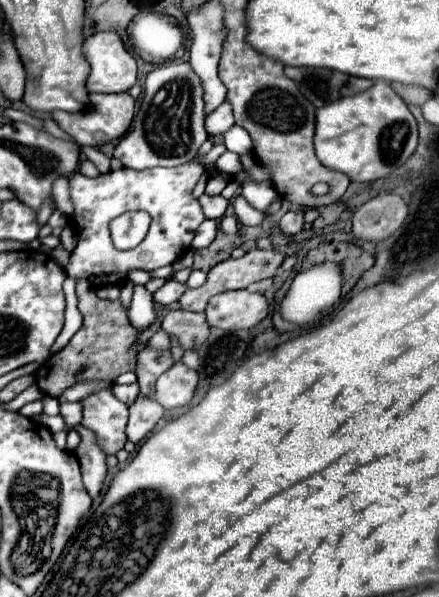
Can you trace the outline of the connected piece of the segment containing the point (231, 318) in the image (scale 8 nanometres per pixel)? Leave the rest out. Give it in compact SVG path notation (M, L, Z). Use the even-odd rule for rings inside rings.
M228 290L210 298L206 318L210 326L224 330L248 330L268 316L268 300L248 290Z

